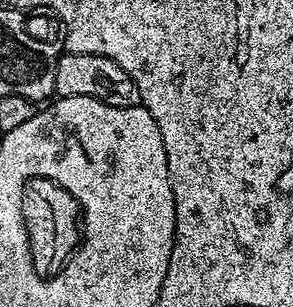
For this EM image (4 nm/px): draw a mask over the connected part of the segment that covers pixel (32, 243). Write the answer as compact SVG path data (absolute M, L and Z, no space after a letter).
M27 174L22 179L22 194L20 197L21 228L24 232L25 248L29 252L30 271L34 272L35 278L39 281L53 280L61 276L62 269L65 269L65 252L73 244L73 232L75 232L75 216L77 216L77 196L71 190L67 190L59 178L47 178L47 174Z

